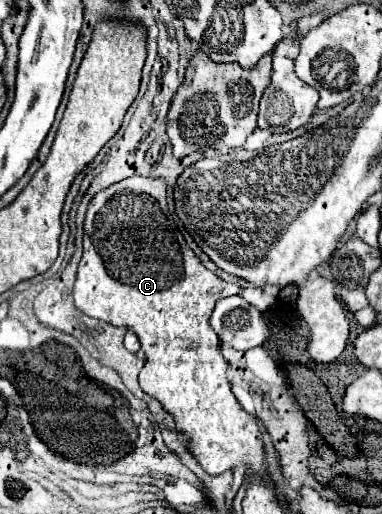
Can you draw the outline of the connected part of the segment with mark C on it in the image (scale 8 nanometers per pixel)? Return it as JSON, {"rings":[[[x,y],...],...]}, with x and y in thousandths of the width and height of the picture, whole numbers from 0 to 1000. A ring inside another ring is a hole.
{"rings":[[[343,342],[343,346],[327,346],[317,354],[301,354],[280,366],[270,366],[264,374],[254,374],[238,393],[233,393],[233,405],[228,405],[228,416],[223,416],[223,432],[217,432],[217,498],[212,498],[212,510],[207,510],[207,521],[202,521],[202,545],[191,553],[191,584],[196,584],[196,599],[212,603],[217,611],[238,615],[238,619],[254,619],[254,623],[270,623],[280,630],[296,630],[296,634],[327,634],[338,642],[348,642],[369,665],[369,681],[380,685],[380,712],[364,728],[364,751],[380,767],[390,767],[395,774],[406,774],[432,802],[442,802],[453,813],[458,813],[458,833],[463,840],[484,844],[495,852],[490,860],[490,879],[531,907],[537,918],[547,922],[584,922],[589,914],[615,914],[620,907],[636,907],[641,911],[641,922],[647,926],[683,926],[688,914],[694,914],[694,875],[688,875],[688,848],[678,840],[678,829],[668,821],[662,809],[652,809],[631,786],[615,778],[610,763],[605,763],[605,747],[594,739],[594,720],[599,720],[599,704],[579,693],[573,685],[573,661],[568,661],[568,650],[558,646],[552,630],[547,630],[547,615],[563,599],[563,588],[573,580],[589,580],[589,576],[610,576],[610,572],[626,572],[631,560],[626,553],[605,553],[605,549],[589,549],[579,545],[568,533],[558,533],[552,525],[542,525],[526,506],[505,494],[505,486],[490,479],[474,447],[463,444],[463,432],[458,424],[448,420],[442,405],[437,405],[437,358],[427,346],[390,346],[390,342]]]}

